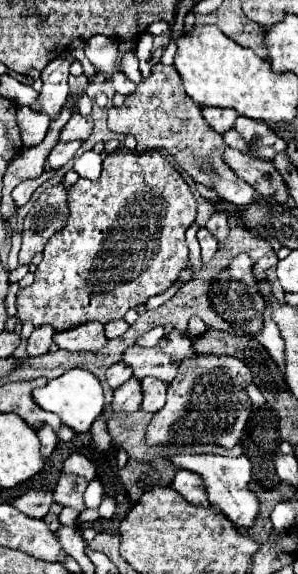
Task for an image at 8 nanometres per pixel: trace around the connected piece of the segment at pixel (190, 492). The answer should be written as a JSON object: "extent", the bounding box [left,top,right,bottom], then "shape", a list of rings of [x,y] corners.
{"extent":[171,470,209,508],"shape":[[[177,470],[175,480],[171,484],[173,490],[181,492],[181,496],[185,496],[185,500],[189,500],[191,504],[197,504],[201,508],[209,508],[209,500],[207,500],[207,492],[205,492],[205,484],[201,482],[201,476],[193,474],[191,470]]]}

